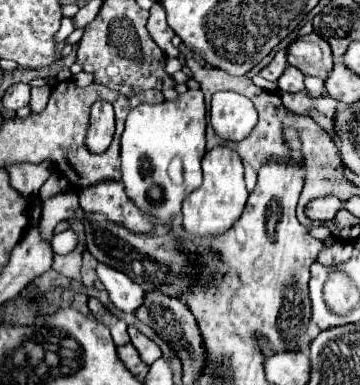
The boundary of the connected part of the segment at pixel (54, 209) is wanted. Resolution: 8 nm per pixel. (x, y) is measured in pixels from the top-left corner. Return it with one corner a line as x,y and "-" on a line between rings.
68,189
66,193
58,193
46,201
42,201
42,215
40,215
40,237
50,241
52,231
60,221
72,217
74,207
78,207
78,193

